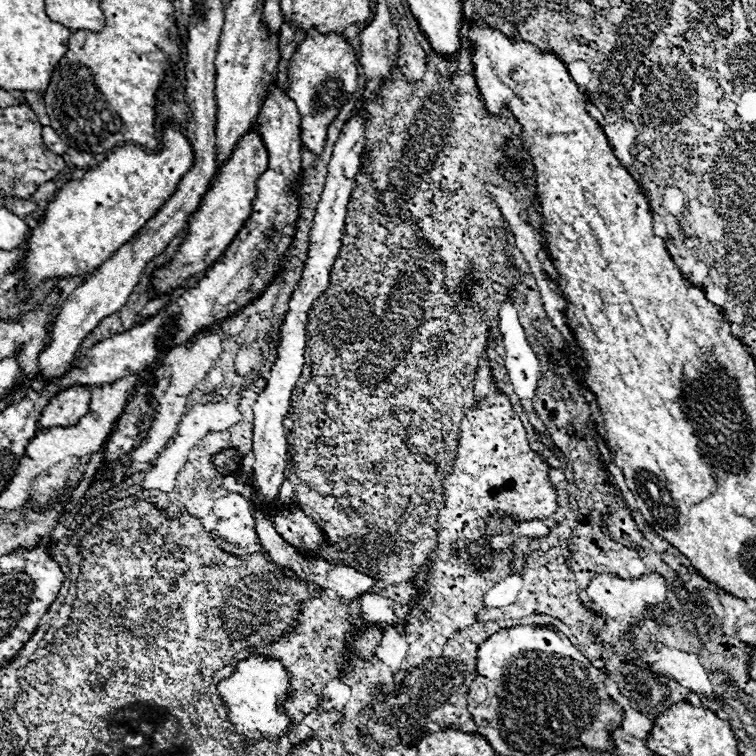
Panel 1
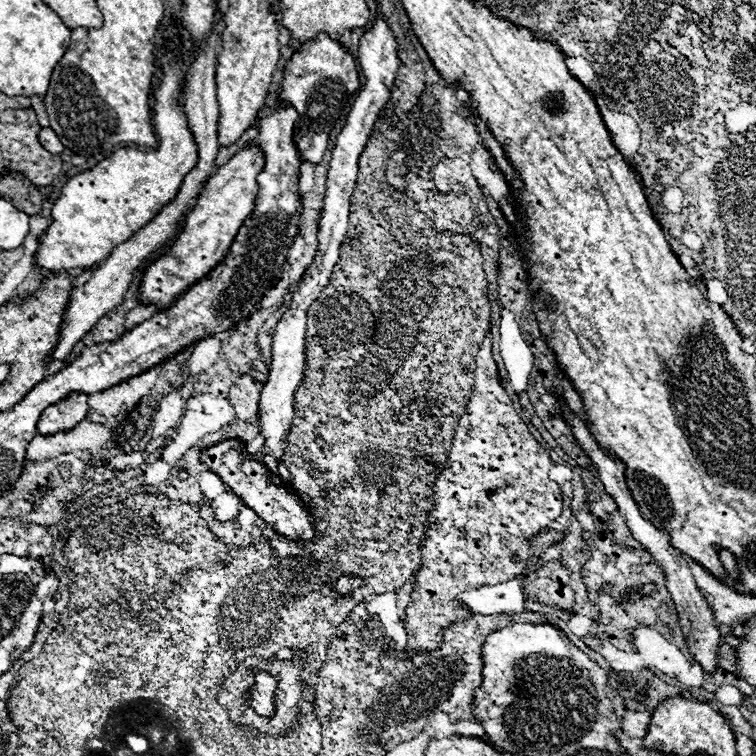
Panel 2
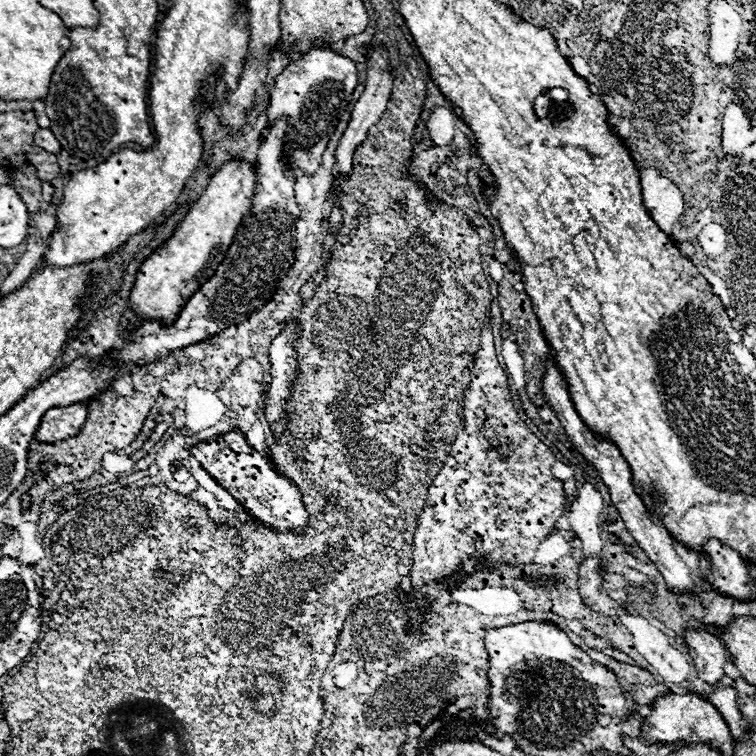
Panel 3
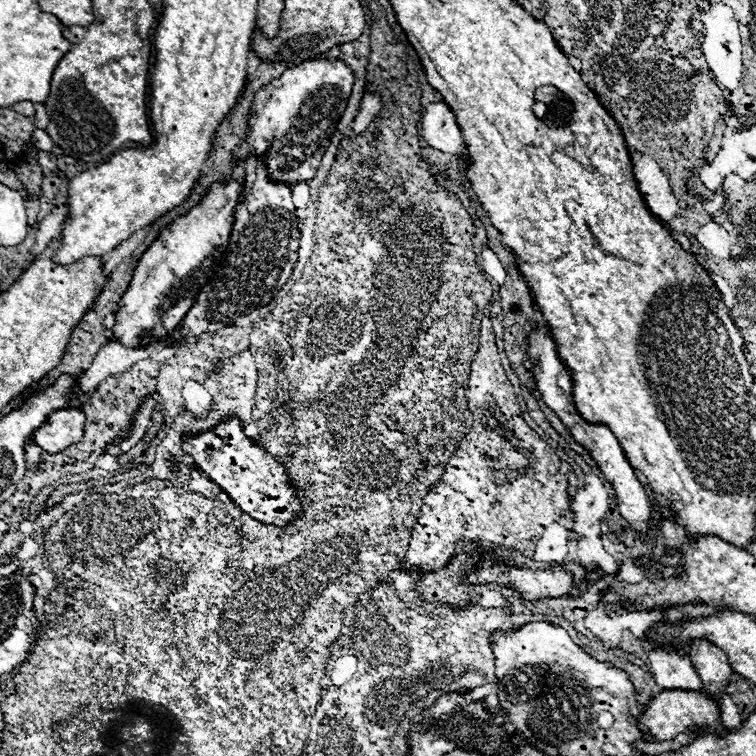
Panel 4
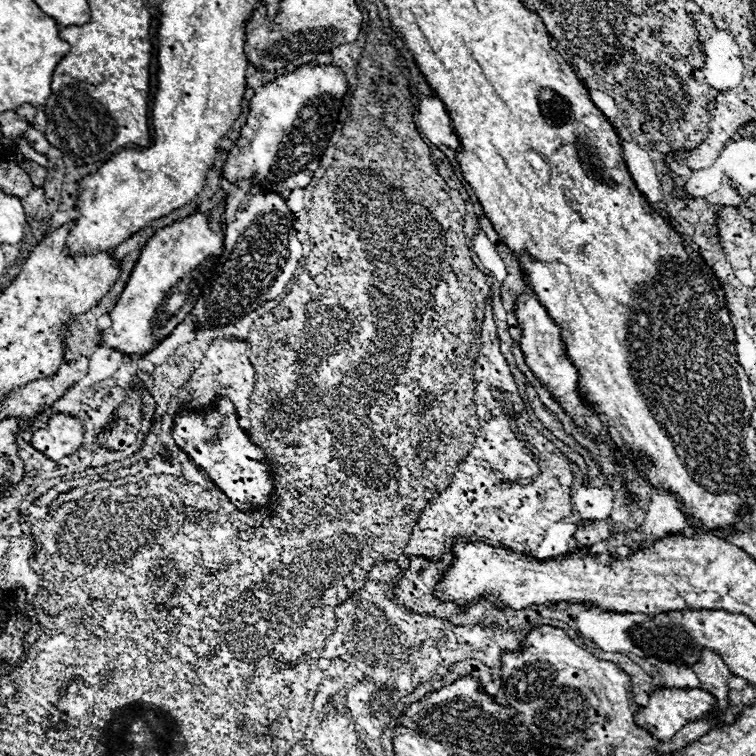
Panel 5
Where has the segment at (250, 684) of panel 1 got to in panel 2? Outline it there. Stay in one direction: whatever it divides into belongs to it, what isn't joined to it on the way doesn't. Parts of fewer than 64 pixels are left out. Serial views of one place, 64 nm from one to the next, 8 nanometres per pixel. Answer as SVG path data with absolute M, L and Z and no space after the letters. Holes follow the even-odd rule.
M256 672L254 686L248 692L248 702L264 718L274 716L274 692L278 690L278 678L270 672Z

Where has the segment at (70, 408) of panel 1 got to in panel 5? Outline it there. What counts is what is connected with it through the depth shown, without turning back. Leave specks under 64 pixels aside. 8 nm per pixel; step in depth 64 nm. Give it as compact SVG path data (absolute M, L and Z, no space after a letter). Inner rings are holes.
M54 414L44 428L38 428L32 434L30 444L40 450L50 460L60 460L62 456L72 454L84 442L82 420L70 414Z

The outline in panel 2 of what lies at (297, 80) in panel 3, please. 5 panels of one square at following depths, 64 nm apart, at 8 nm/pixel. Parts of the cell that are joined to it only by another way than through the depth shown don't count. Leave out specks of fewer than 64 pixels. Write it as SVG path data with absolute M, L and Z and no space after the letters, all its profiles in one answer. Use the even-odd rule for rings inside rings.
M324 34L314 36L294 52L294 56L284 68L282 90L278 98L290 102L300 114L300 126L296 126L294 136L302 158L310 160L312 164L318 164L322 160L328 146L330 130L338 122L342 110L350 104L358 88L360 88L360 78L354 56L330 36Z

